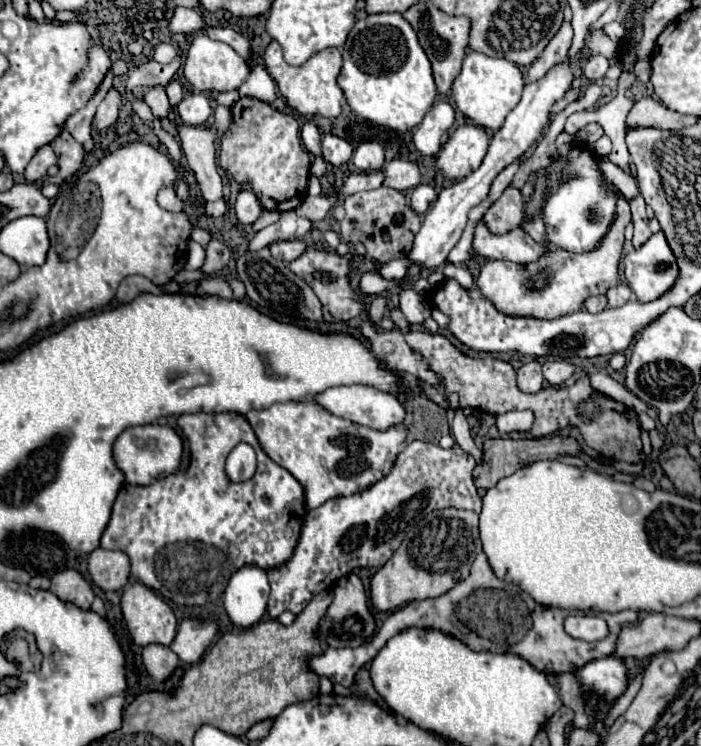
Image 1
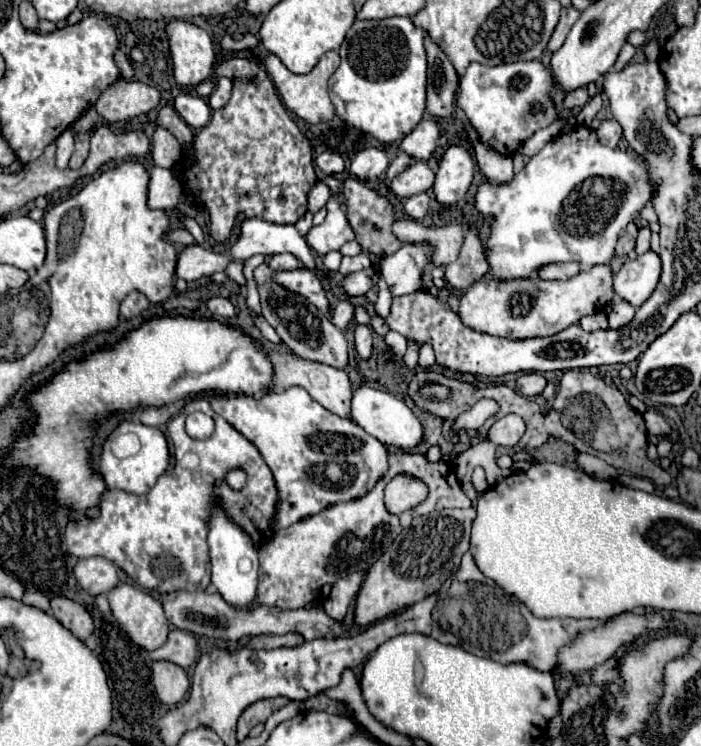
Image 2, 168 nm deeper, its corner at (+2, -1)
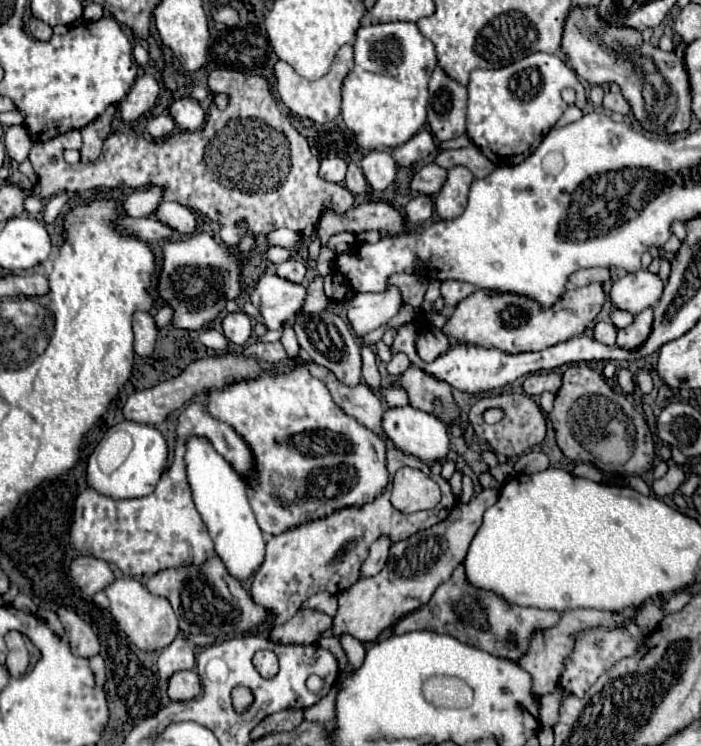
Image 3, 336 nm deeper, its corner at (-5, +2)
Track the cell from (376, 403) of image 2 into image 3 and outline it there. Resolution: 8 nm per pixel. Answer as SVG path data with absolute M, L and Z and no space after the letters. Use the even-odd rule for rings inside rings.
M404 405L404 407L386 407L384 415L382 415L382 431L384 435L404 453L410 453L426 463L434 463L434 461L442 461L450 449L450 441L448 441L448 433L446 433L446 425L442 421L438 421L434 415L430 413L422 413L420 409L414 409L412 405Z

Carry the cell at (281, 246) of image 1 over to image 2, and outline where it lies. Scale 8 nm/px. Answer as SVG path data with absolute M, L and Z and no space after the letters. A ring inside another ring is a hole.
M275 254L275 256L271 256L269 266L273 270L295 270L295 268L299 268L299 260L291 254Z

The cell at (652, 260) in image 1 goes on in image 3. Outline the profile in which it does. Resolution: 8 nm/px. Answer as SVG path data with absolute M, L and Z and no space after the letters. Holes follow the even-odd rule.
M638 269L634 273L626 273L618 281L614 281L610 299L614 307L620 307L624 311L630 311L632 315L644 311L646 307L656 305L656 301L662 295L662 279L660 275Z

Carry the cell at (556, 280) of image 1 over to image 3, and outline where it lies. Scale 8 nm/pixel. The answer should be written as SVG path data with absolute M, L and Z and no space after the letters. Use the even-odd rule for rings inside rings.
M598 283L566 289L550 309L542 309L536 301L518 293L490 293L486 289L476 289L456 305L456 311L442 331L452 339L462 339L482 347L496 347L508 353L542 351L582 333L596 319L604 301L606 293Z

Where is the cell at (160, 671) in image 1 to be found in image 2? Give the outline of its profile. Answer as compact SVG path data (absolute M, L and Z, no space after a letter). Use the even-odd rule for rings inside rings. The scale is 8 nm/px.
M153 662L151 678L153 678L153 686L159 700L167 706L179 704L189 690L187 672L171 662Z

